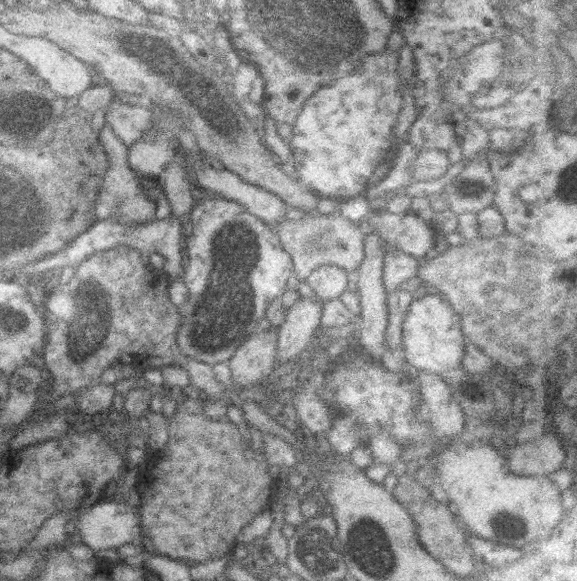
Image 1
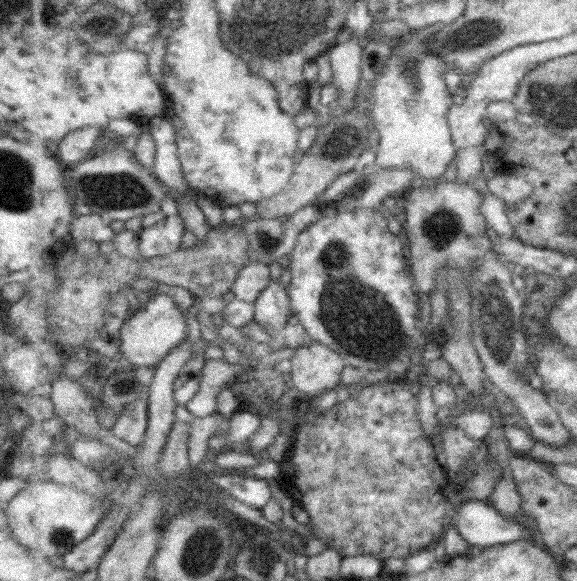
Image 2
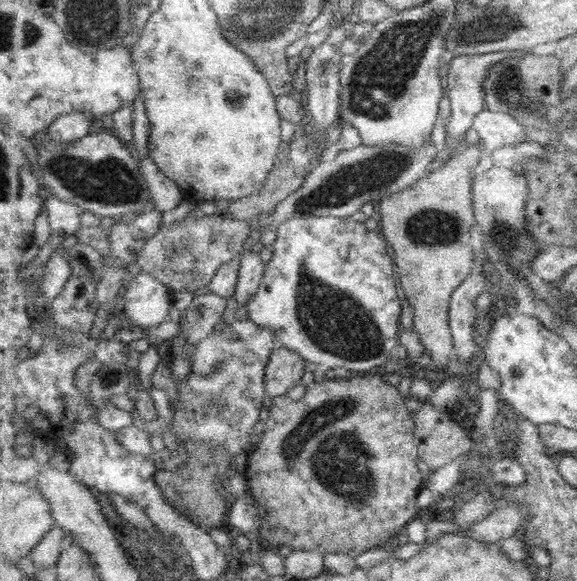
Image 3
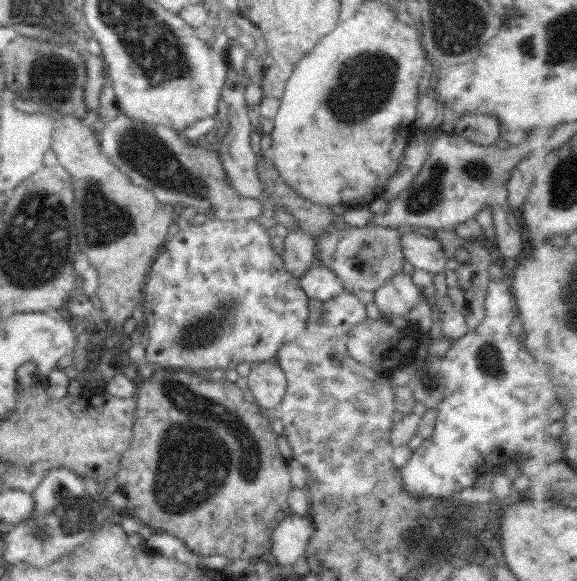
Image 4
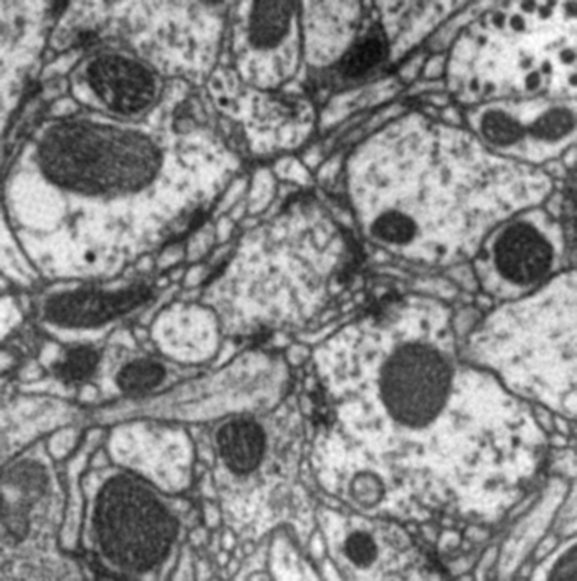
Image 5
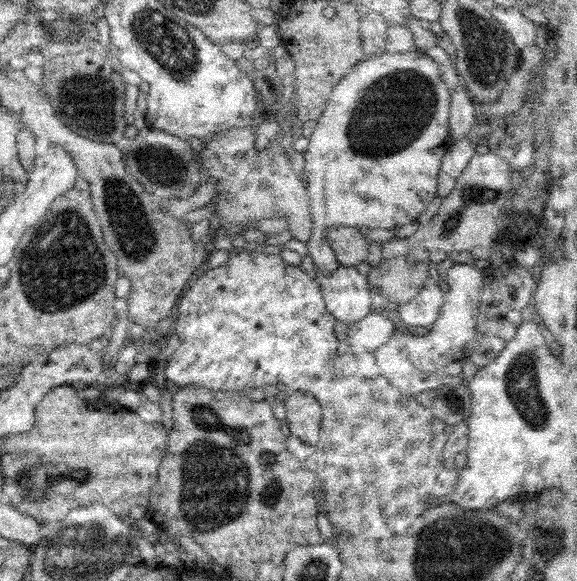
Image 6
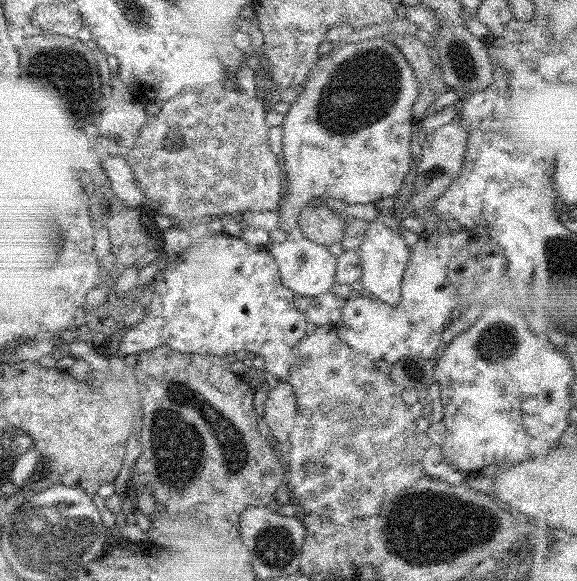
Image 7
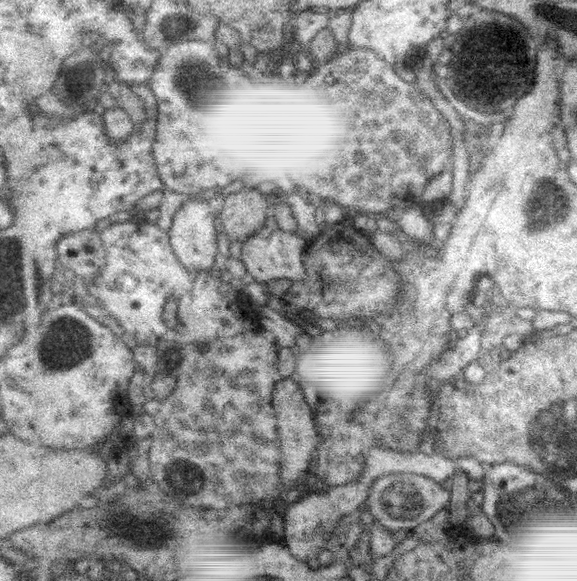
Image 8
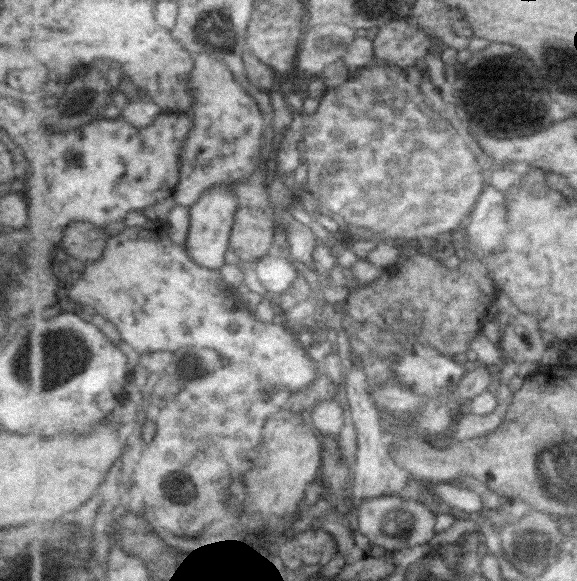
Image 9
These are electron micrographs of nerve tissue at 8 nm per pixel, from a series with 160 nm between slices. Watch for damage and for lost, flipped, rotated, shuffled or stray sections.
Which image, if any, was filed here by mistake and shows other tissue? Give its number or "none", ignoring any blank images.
5

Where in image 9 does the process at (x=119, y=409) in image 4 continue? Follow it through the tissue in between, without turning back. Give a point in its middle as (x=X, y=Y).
(x=558, y=446)

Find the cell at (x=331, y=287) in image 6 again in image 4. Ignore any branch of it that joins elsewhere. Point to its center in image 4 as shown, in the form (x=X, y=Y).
(x=317, y=283)

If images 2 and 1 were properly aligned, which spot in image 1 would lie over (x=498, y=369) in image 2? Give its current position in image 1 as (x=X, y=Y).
(x=78, y=369)

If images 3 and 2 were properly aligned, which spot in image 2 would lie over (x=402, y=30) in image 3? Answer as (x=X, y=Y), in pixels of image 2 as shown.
(x=421, y=30)

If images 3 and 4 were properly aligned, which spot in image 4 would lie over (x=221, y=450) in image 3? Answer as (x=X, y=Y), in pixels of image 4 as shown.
(x=323, y=455)

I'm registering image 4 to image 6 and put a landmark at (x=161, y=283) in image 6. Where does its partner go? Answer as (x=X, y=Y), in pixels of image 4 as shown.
(x=130, y=258)

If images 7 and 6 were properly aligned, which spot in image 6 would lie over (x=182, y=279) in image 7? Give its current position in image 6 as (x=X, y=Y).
(x=213, y=304)

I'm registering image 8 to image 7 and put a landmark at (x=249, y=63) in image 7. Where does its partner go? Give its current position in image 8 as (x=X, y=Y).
(x=308, y=46)

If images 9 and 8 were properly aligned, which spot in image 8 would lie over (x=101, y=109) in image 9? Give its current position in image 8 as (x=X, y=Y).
(x=85, y=104)

